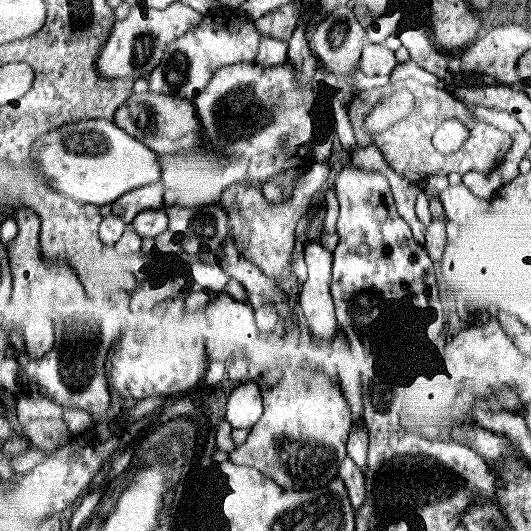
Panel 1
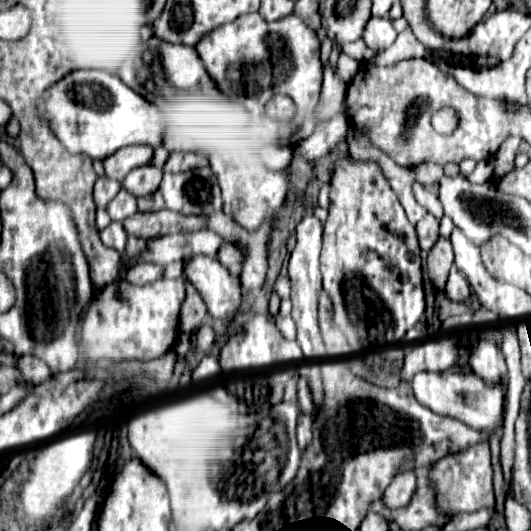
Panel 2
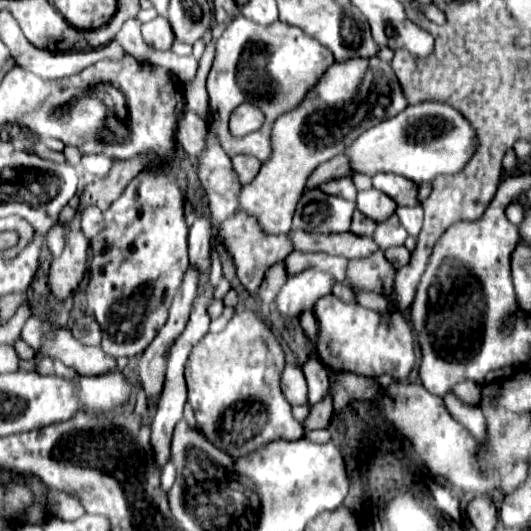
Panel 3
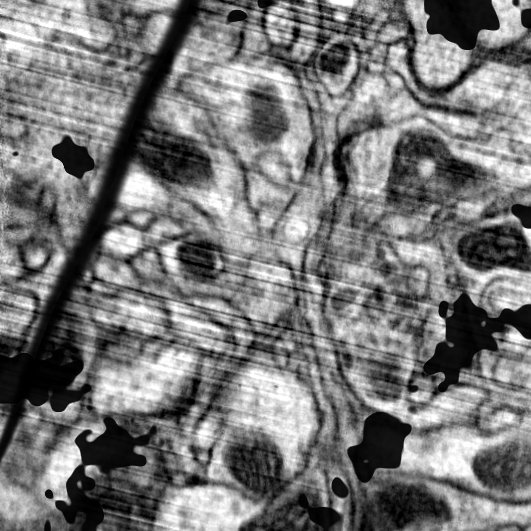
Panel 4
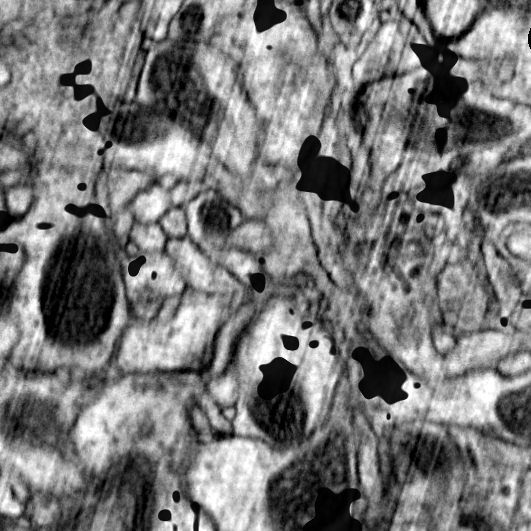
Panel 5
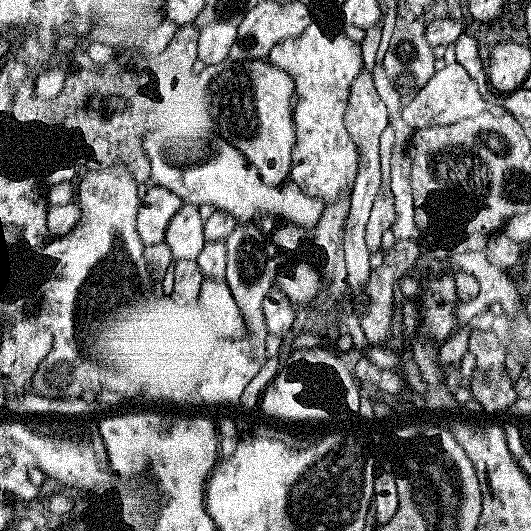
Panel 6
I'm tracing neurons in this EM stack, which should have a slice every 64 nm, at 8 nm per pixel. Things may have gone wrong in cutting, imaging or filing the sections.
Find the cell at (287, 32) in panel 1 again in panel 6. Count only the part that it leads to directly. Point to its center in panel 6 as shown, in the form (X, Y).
(361, 9)

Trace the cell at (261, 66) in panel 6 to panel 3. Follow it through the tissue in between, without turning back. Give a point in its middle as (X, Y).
(354, 96)

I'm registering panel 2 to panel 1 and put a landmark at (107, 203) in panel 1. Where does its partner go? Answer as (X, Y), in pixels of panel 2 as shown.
(102, 158)

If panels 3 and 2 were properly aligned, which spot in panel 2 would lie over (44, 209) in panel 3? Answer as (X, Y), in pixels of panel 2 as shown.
(472, 232)

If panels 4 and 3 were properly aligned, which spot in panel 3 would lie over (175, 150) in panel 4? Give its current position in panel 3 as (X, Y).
(333, 112)

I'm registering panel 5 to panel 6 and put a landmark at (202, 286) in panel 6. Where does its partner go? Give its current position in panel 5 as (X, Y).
(166, 243)

